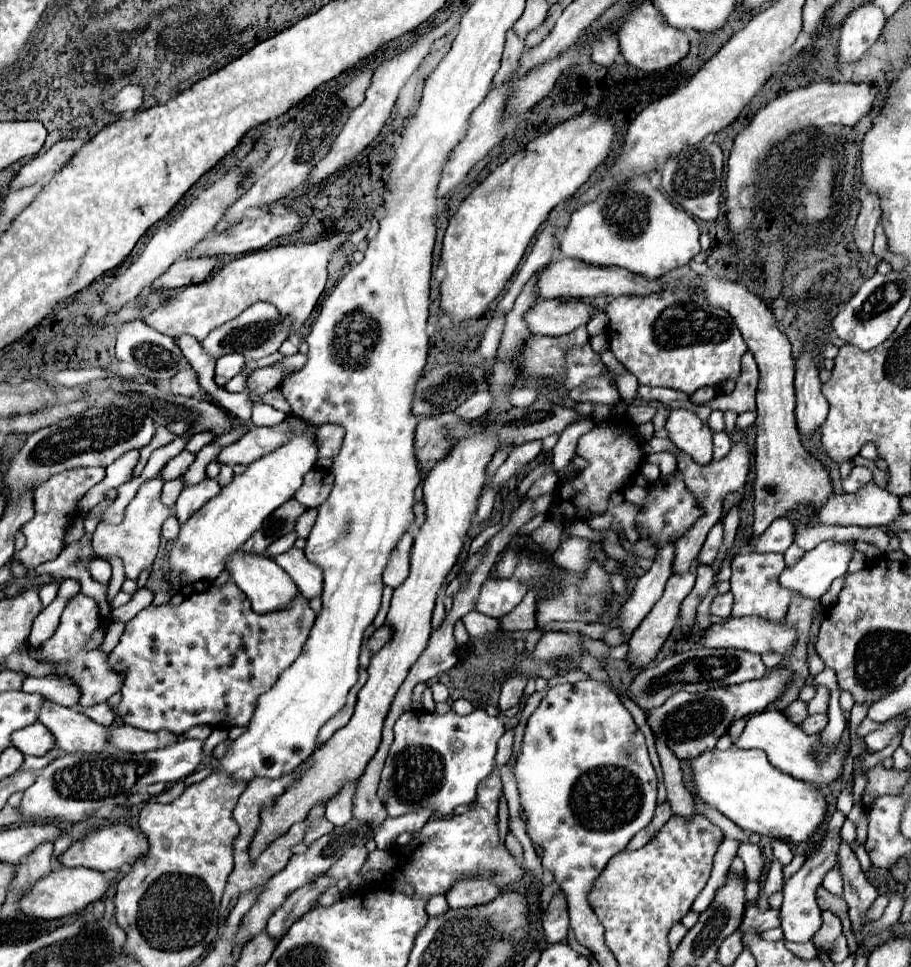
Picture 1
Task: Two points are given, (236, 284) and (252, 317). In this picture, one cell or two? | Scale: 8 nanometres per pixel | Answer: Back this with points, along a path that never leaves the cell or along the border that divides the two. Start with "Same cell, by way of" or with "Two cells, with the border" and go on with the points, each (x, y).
Two cells, with the border (214, 329), (236, 318), (241, 312), (259, 302), (272, 304), (283, 316), (291, 317), (292, 321)

